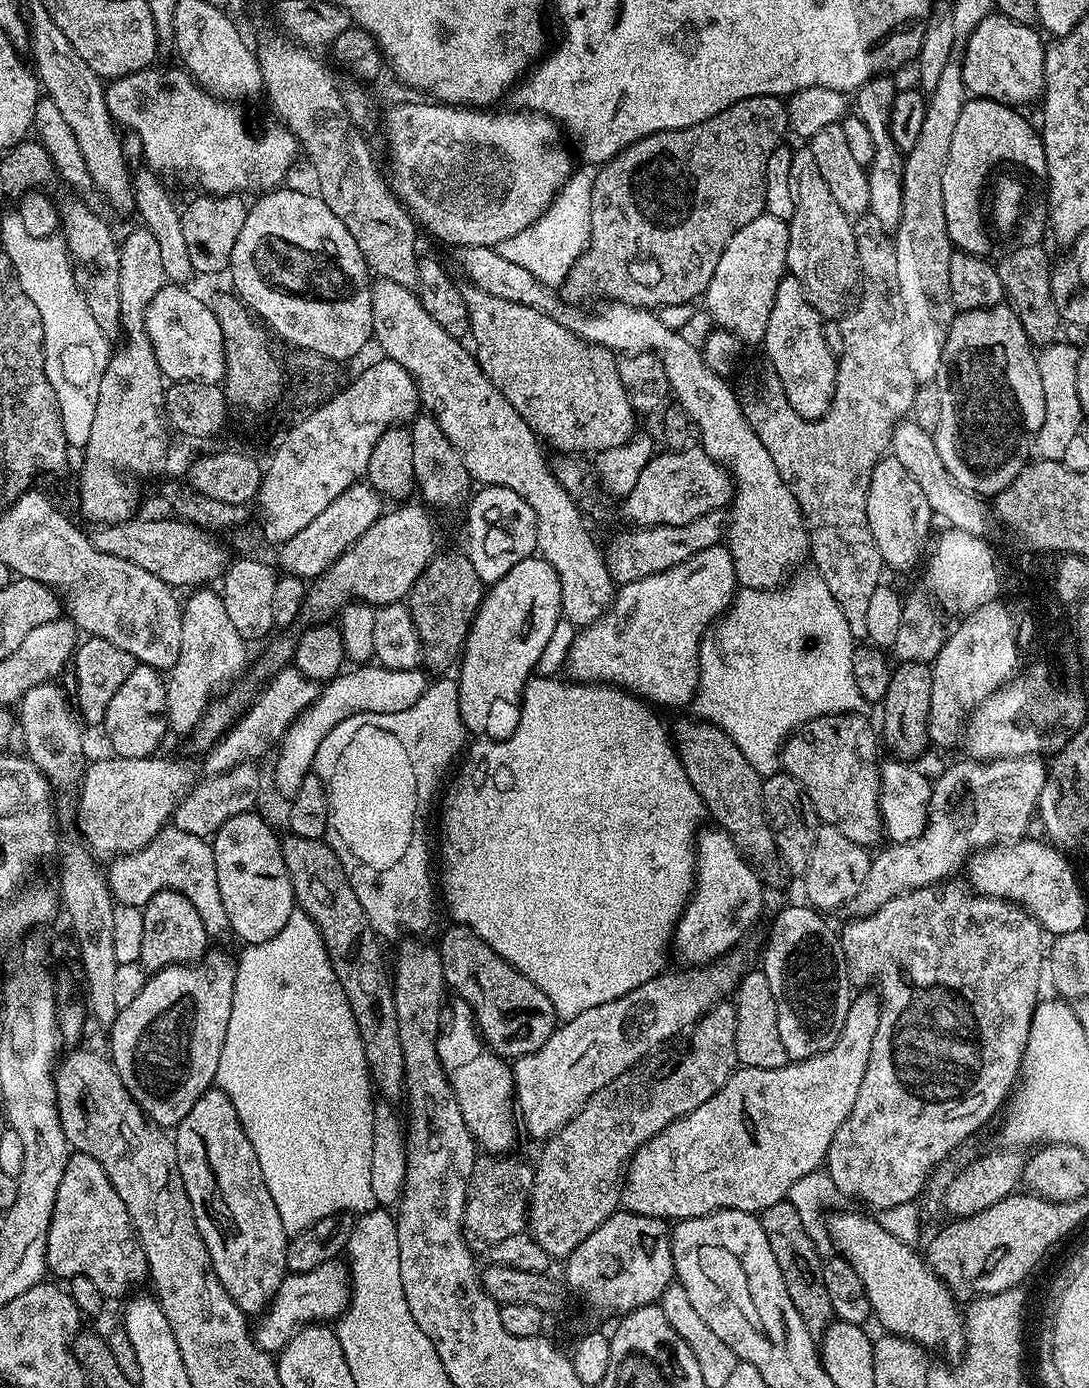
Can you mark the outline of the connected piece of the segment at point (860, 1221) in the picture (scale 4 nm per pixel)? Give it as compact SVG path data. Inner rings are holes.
M836 1212L827 1217L826 1223L828 1225L828 1236L832 1239L832 1247L844 1259L849 1260L854 1266L854 1270L858 1270L858 1278L862 1278L862 1286L866 1286L866 1298L870 1298L870 1306L872 1307L872 1316L881 1324L885 1333L893 1336L906 1336L910 1340L916 1341L917 1344L923 1346L925 1349L933 1350L941 1344L948 1352L959 1353L965 1345L965 1317L962 1315L962 1308L958 1303L957 1297L952 1293L949 1288L944 1284L943 1280L938 1278L938 1274L934 1274L934 1270L928 1265L927 1259L923 1255L920 1256L915 1251L917 1250L913 1245L902 1242L898 1238L894 1238L894 1234L890 1234L890 1230L886 1230L880 1225L879 1219L875 1215L863 1216L860 1212Z

